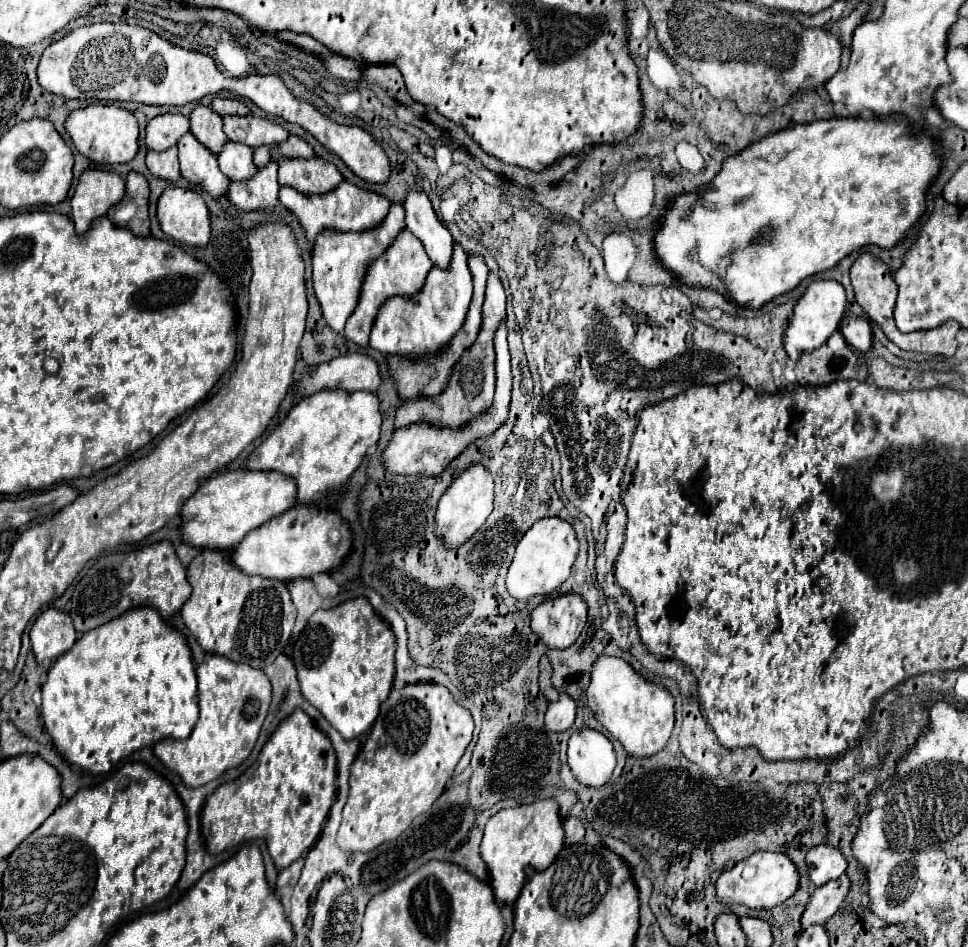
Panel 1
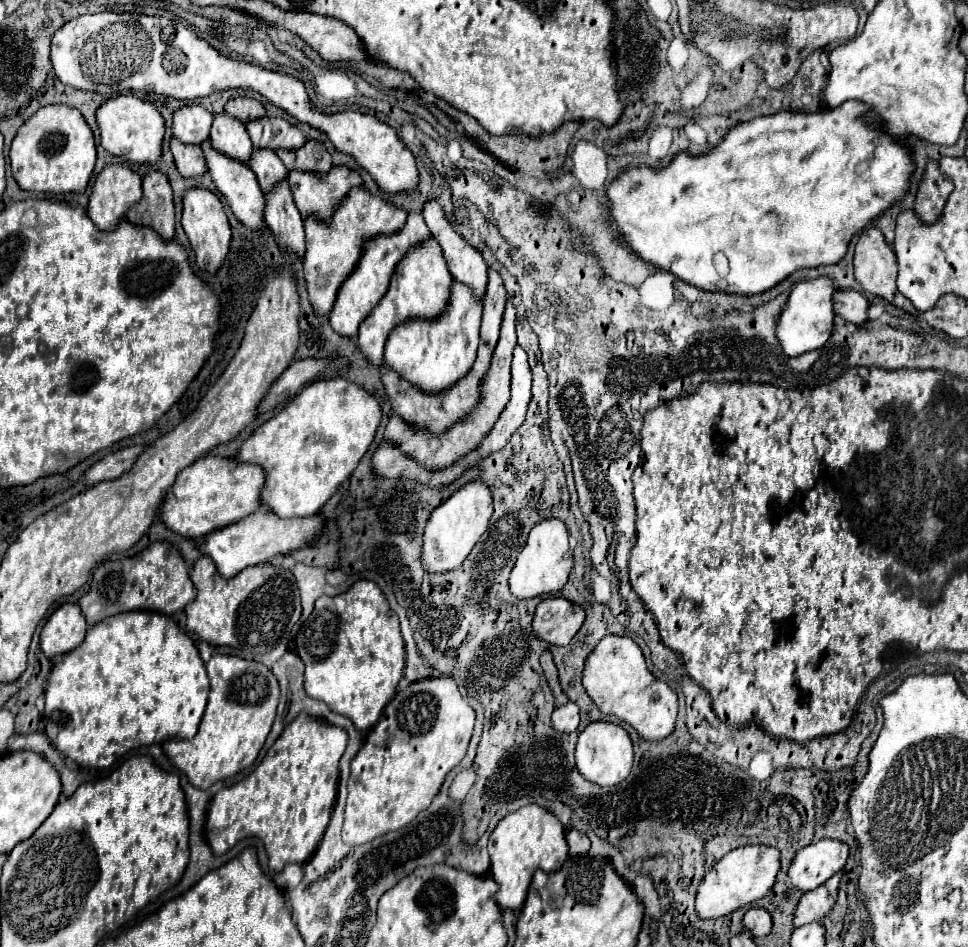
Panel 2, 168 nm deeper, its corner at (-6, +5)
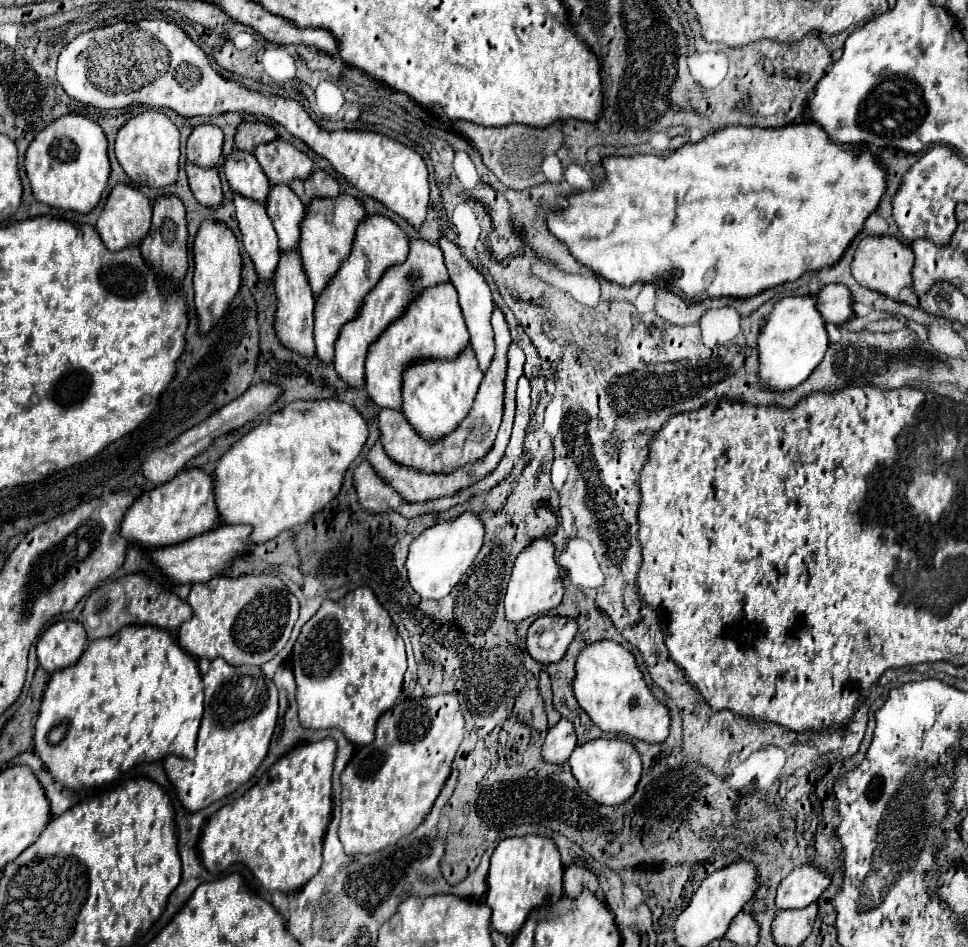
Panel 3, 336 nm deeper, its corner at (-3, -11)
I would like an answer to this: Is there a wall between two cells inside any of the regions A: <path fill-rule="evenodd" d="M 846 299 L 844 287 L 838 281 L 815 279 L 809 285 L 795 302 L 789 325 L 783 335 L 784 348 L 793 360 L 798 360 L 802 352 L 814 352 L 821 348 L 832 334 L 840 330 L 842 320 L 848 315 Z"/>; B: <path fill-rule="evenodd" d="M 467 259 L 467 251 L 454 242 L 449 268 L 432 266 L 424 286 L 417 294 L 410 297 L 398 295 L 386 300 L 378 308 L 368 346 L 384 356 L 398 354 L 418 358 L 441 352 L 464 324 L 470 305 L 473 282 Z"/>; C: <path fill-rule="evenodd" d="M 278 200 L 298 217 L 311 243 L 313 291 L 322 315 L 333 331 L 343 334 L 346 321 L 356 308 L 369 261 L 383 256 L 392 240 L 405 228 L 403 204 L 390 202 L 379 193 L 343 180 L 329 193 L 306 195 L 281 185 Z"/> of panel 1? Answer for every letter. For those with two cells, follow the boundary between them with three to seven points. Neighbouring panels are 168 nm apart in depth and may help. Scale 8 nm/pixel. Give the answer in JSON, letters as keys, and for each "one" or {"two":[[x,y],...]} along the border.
{"A":"one","B":"one","C":{"two":[[391,202],[383,219],[371,228],[361,231],[324,228],[314,238],[313,244]]}}

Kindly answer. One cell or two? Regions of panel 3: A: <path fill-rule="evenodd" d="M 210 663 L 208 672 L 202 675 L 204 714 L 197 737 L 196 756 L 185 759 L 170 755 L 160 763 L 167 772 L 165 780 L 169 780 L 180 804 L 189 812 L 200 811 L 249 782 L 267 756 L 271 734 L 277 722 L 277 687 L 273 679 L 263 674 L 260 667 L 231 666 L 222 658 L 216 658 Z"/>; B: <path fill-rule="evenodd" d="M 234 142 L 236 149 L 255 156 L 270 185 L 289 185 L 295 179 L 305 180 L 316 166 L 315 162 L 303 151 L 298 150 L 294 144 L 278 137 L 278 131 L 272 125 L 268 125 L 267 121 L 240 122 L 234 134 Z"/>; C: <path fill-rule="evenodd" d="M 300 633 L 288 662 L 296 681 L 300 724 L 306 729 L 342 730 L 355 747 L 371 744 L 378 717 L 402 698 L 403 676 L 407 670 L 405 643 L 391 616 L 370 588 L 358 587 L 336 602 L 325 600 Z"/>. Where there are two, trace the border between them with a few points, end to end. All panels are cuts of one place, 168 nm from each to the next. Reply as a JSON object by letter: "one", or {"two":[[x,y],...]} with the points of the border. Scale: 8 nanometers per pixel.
{"A":"one","B":{"two":[[277,137],[260,143],[253,152]]},"C":"one"}

